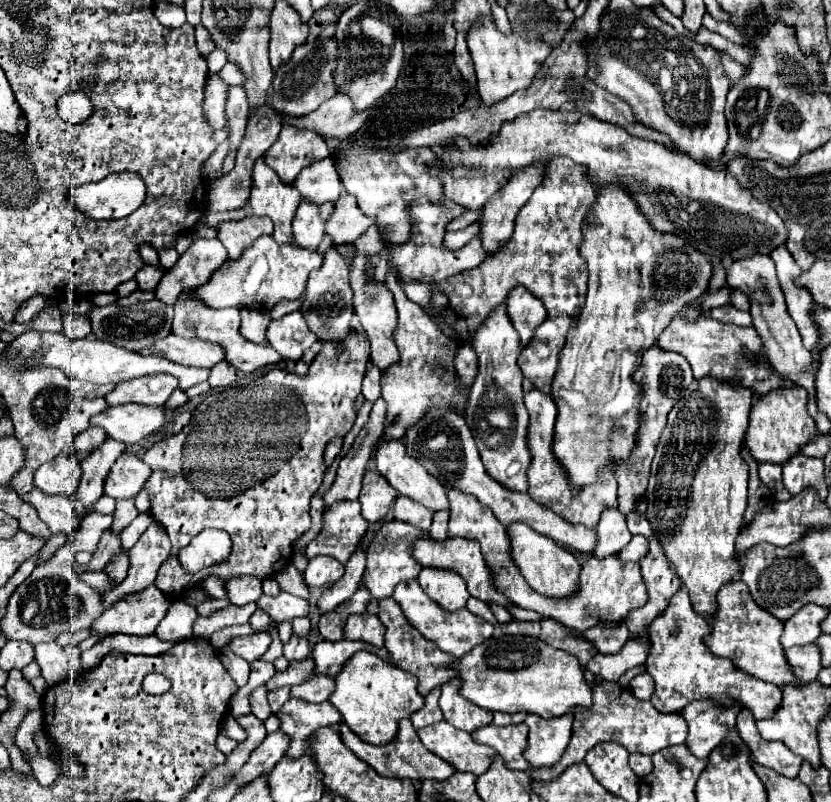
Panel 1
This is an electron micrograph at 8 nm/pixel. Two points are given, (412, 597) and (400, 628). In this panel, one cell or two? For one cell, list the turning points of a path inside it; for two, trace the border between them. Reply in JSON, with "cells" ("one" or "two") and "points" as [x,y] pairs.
{"cells":"two","points":[[392,597],[400,605],[408,622],[411,622],[412,626],[415,626],[426,640],[433,642],[433,645],[438,646],[442,652],[449,654]]}

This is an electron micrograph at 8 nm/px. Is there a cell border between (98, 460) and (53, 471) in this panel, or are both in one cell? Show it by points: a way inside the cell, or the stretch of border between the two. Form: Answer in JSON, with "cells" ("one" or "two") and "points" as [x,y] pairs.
{"cells":"two","points":[[72,498],[73,495],[76,493],[77,487],[80,483],[81,458]]}

